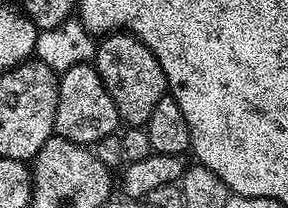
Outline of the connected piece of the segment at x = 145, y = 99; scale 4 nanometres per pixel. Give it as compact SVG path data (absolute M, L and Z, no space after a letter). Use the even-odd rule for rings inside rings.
M116 31L106 34L96 44L93 64L117 107L120 122L131 127L146 126L149 115L153 115L153 107L168 96L165 71L161 71L157 55L132 33Z

